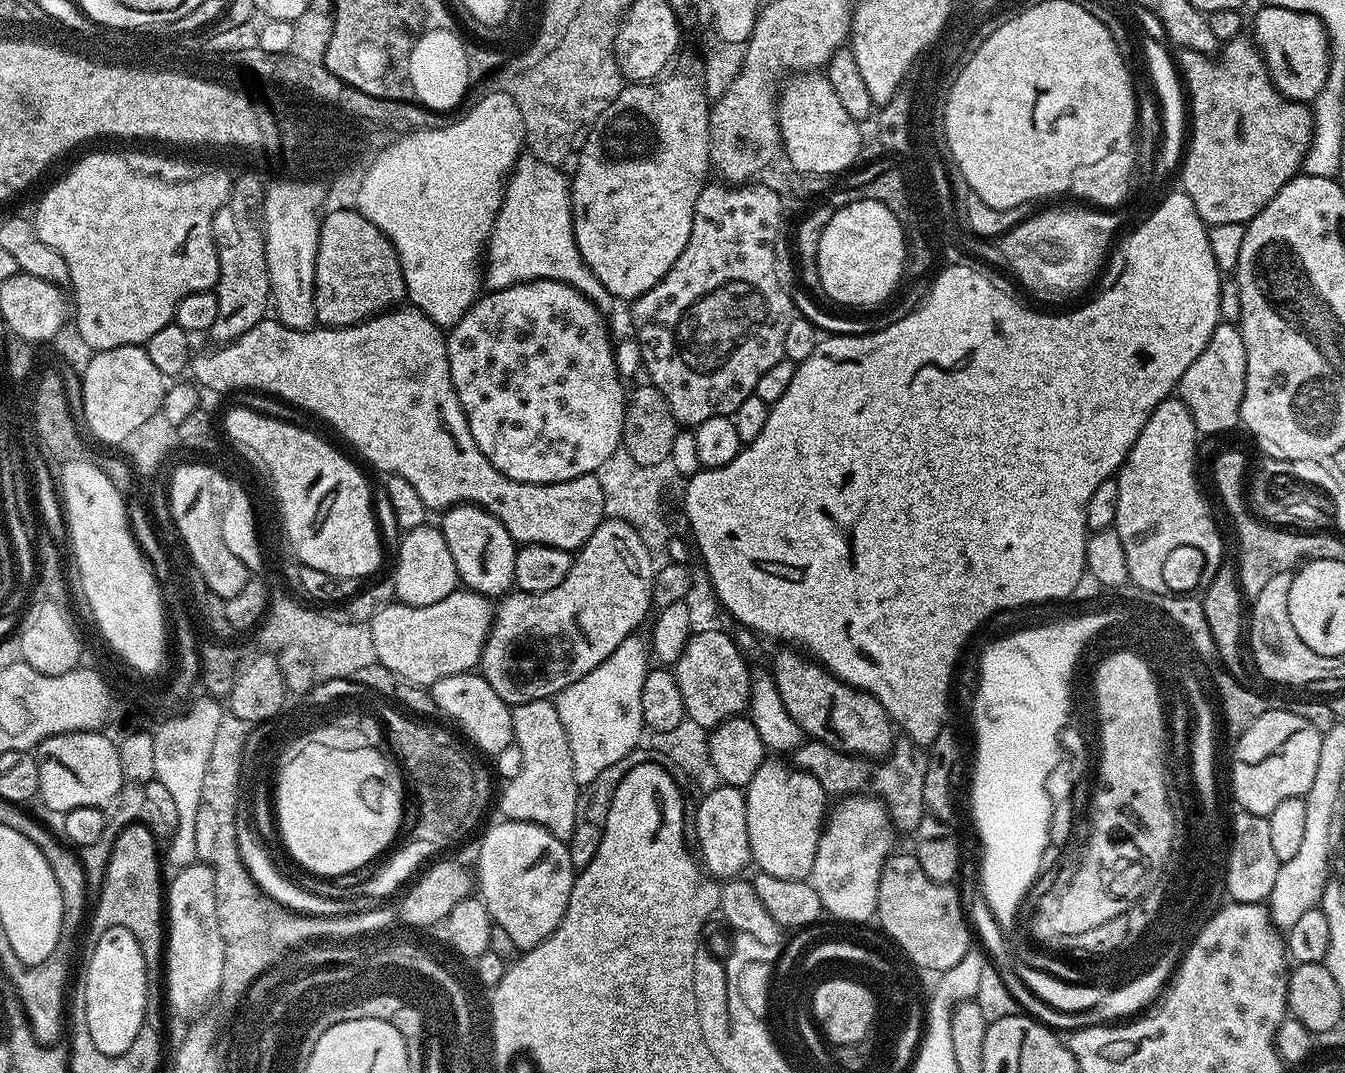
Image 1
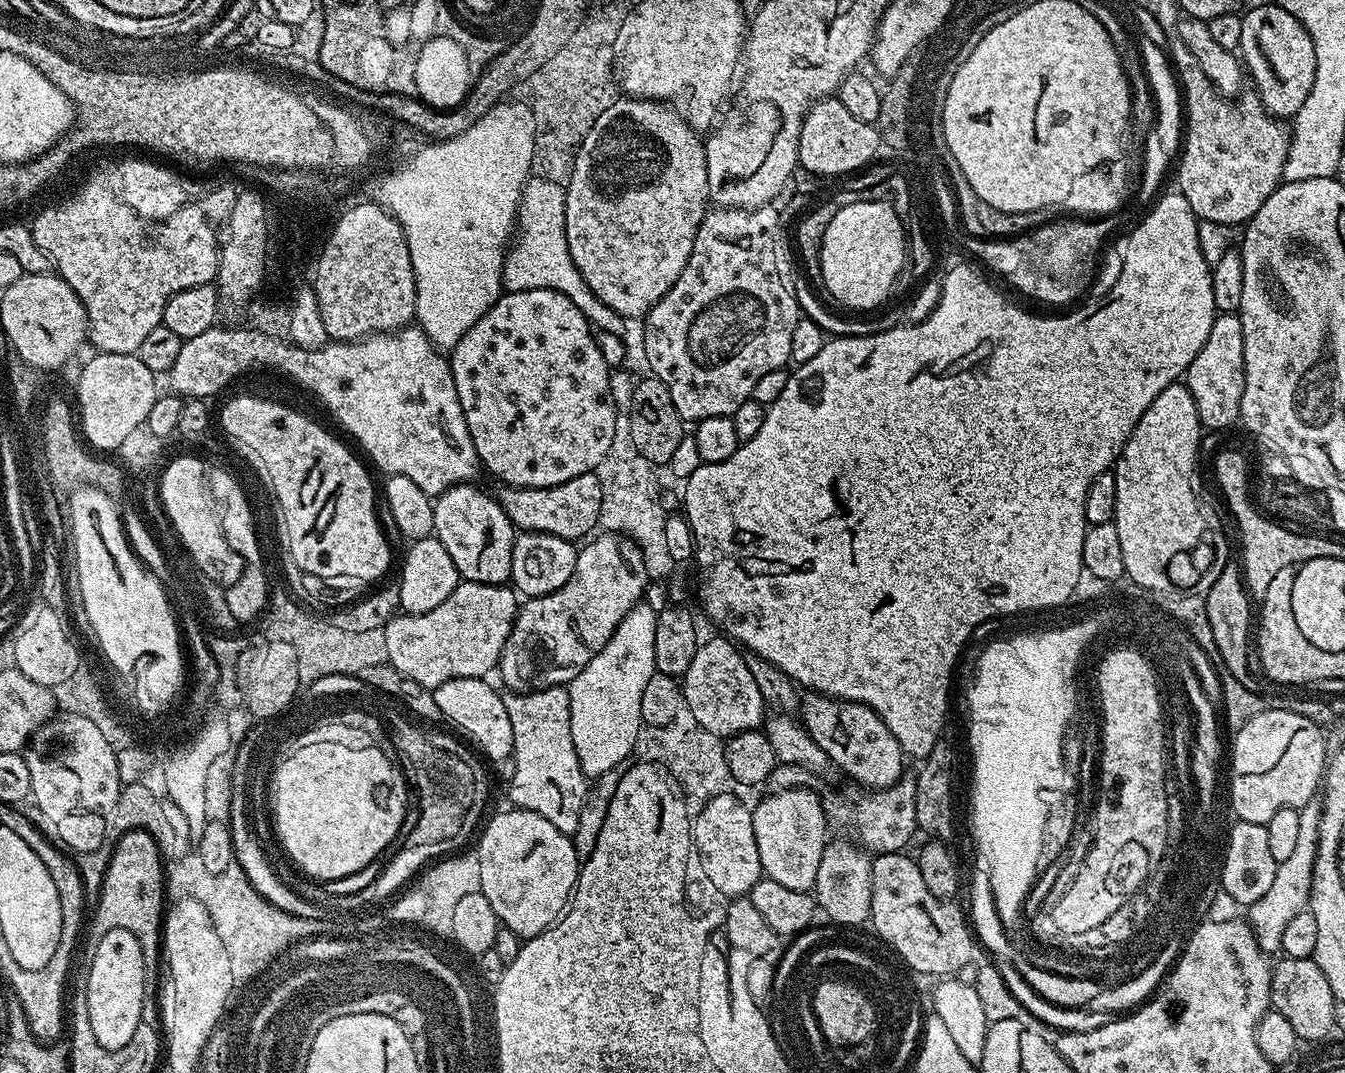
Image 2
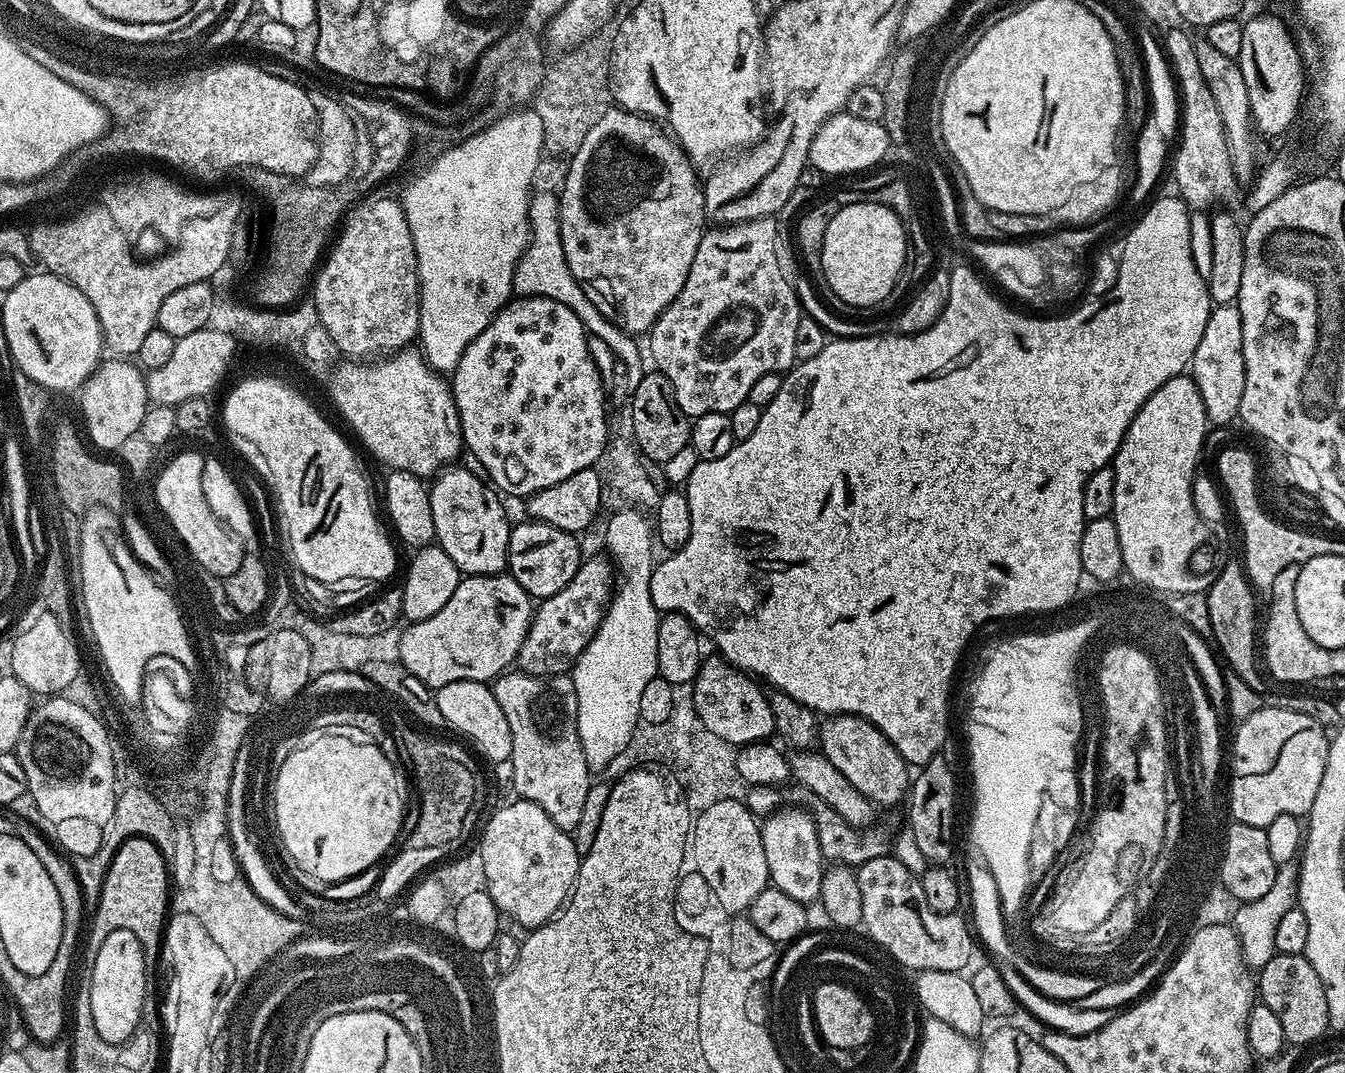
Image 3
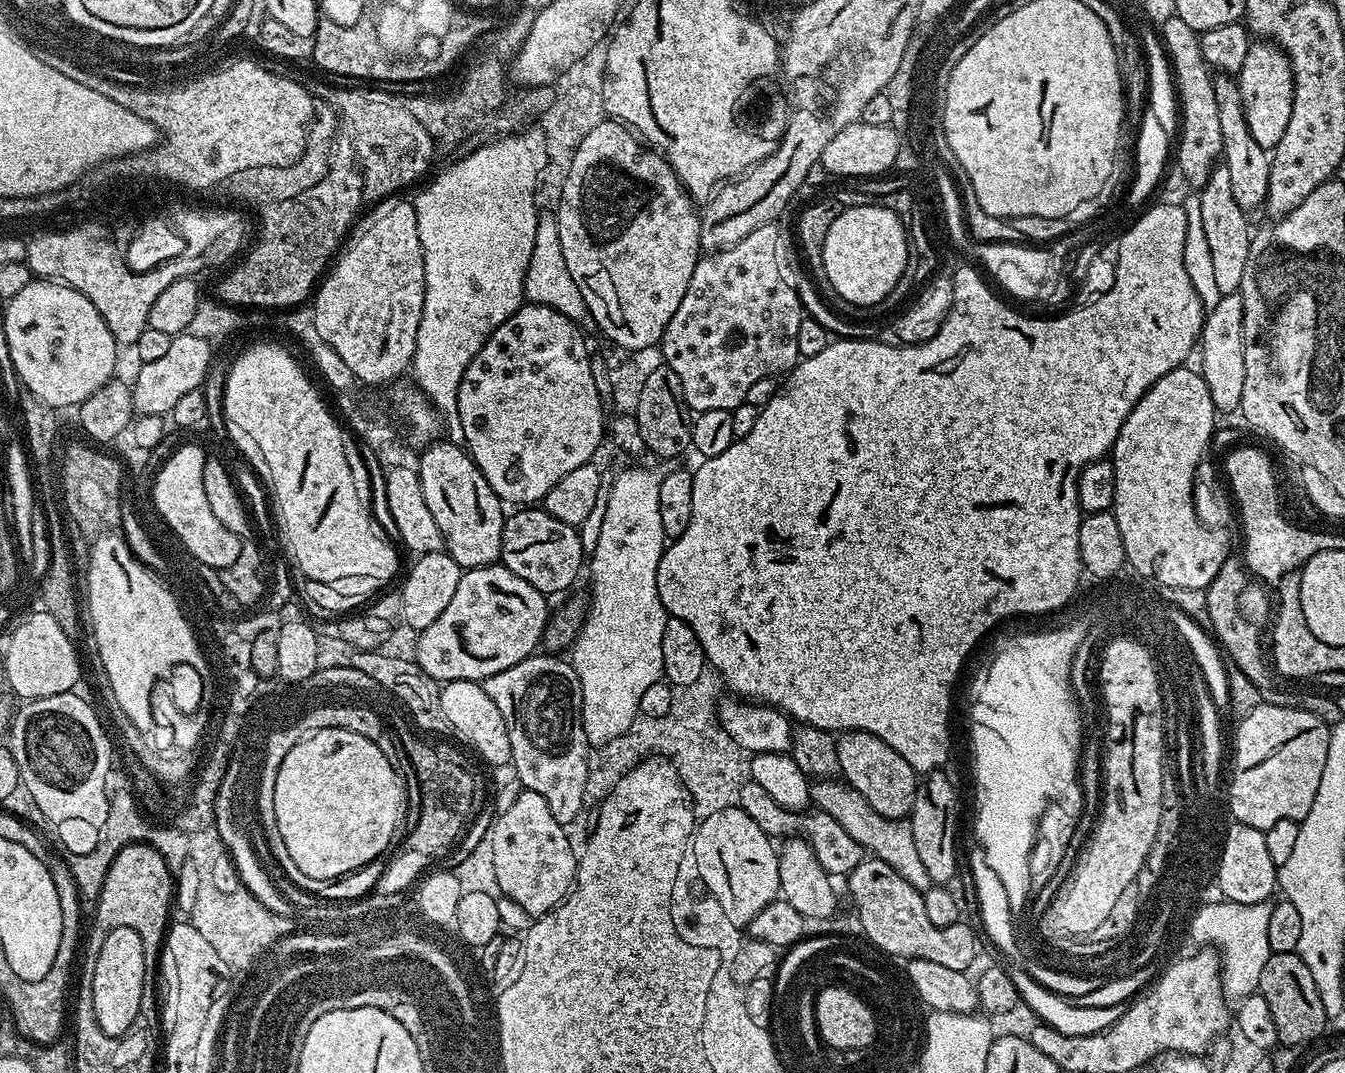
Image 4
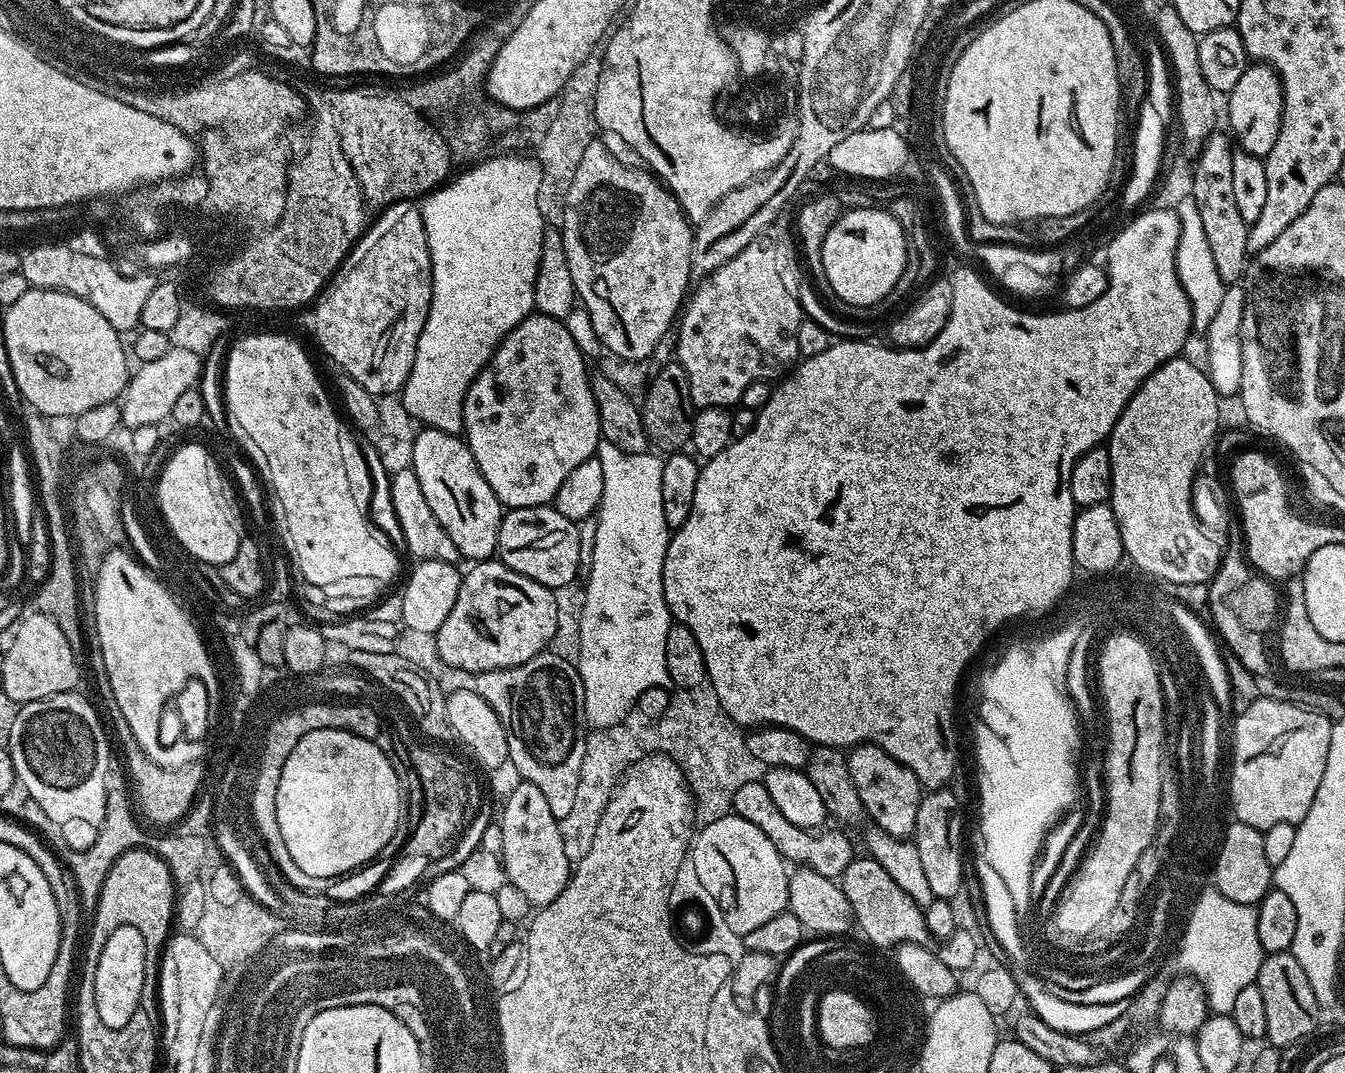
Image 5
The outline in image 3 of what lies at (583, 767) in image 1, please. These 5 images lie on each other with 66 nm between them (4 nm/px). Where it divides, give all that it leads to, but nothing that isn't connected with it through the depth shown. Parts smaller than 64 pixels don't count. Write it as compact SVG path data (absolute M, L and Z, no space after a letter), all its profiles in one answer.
M624 508L609 518L608 529L604 532L604 544L608 547L607 555L618 569L618 583L594 638L590 638L586 650L582 650L570 669L574 694L578 694L578 738L582 742L582 754L586 754L586 762L592 770L607 769L608 764L626 750L630 738L641 723L642 693L646 685L658 675L658 622L662 615L654 606L654 598L650 598L650 578L654 567L653 521L649 517L647 520L642 513L632 508Z

